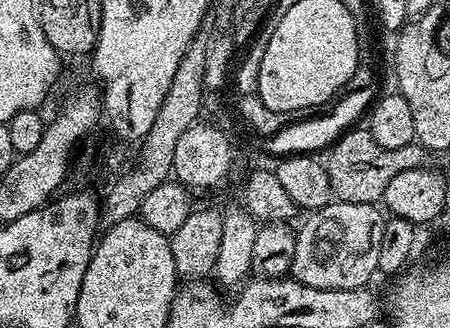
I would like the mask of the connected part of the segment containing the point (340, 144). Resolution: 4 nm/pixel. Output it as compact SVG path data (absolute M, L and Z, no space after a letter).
M351 127L335 141L324 157L324 164L328 173L328 183L331 194L339 201L348 203L368 203L373 205L381 202L384 187L388 187L393 177L400 175L400 171L412 171L423 168L427 164L427 150L415 143L408 147L380 147L376 139L372 139L369 128Z

